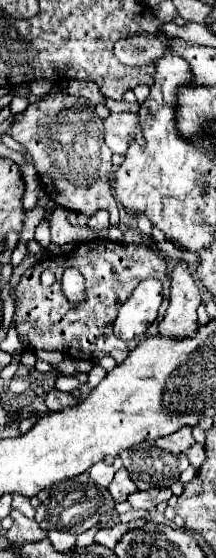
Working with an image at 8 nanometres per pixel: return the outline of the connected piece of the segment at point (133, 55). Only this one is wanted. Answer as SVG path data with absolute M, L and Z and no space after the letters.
M140 35L134 39L122 39L115 43L113 51L115 56L124 63L124 65L134 65L142 67L158 57L162 57L168 49L170 39L166 37L152 37L152 35Z

